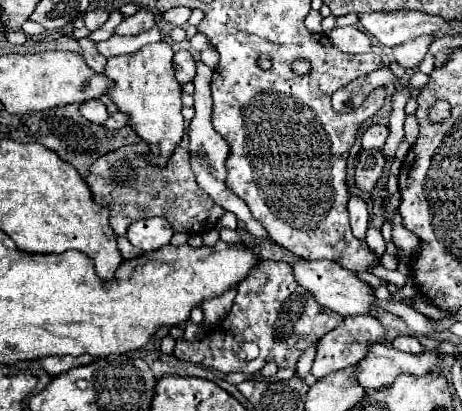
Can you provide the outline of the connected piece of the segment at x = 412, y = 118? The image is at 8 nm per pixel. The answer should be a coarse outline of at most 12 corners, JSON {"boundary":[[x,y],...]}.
{"boundary":[[416,114],[404,120],[406,142],[414,144],[418,138]]}

